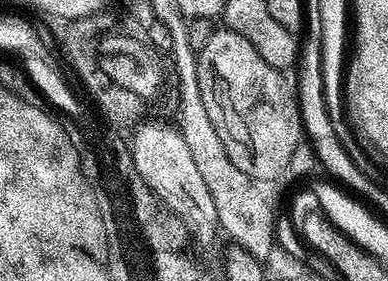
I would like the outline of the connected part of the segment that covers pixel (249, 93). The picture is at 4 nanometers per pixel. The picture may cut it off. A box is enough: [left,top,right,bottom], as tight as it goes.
[197,27,304,180]

